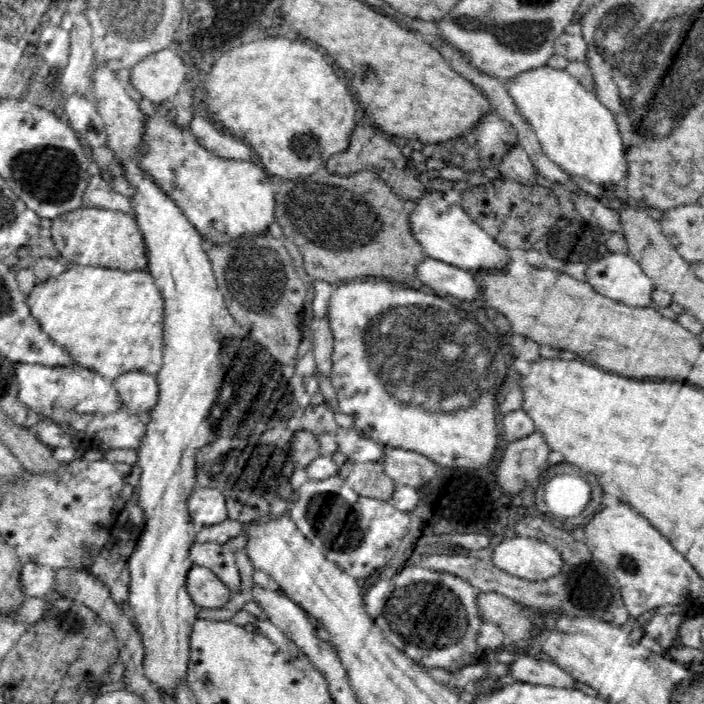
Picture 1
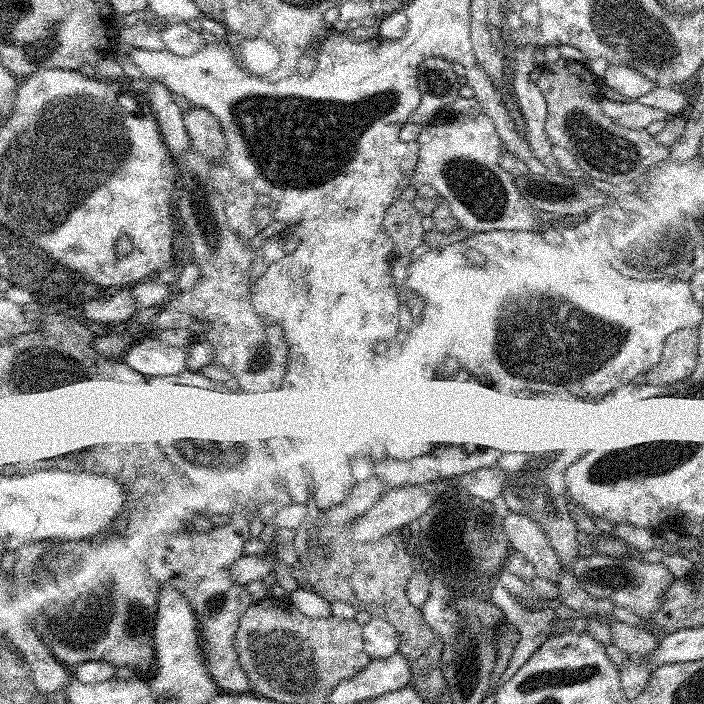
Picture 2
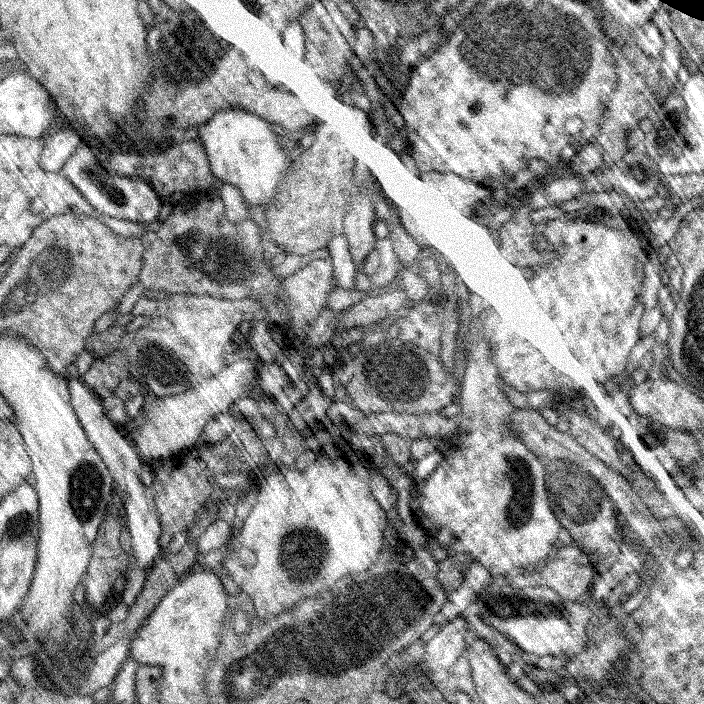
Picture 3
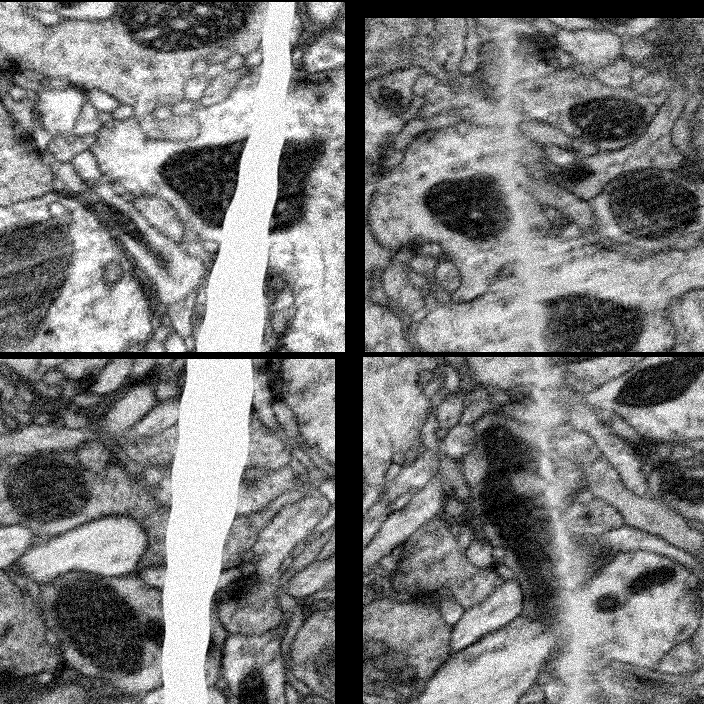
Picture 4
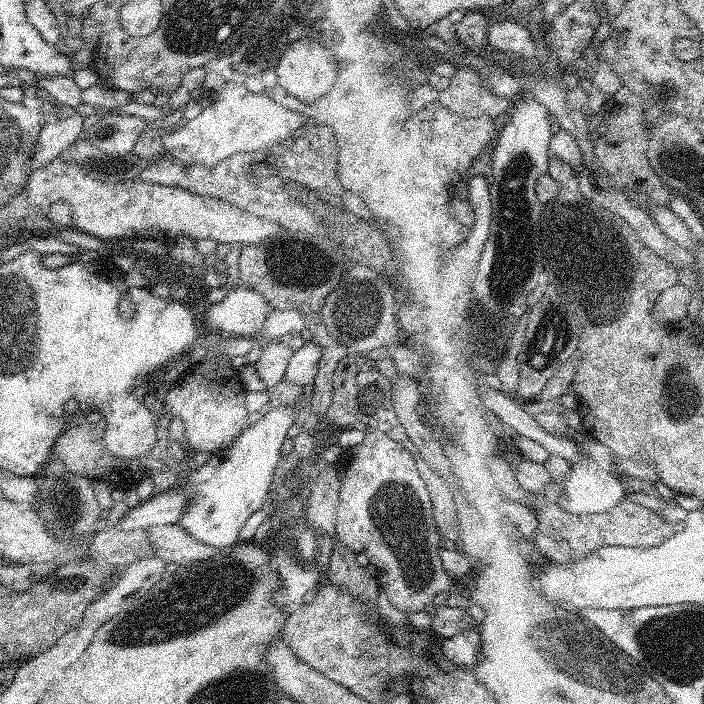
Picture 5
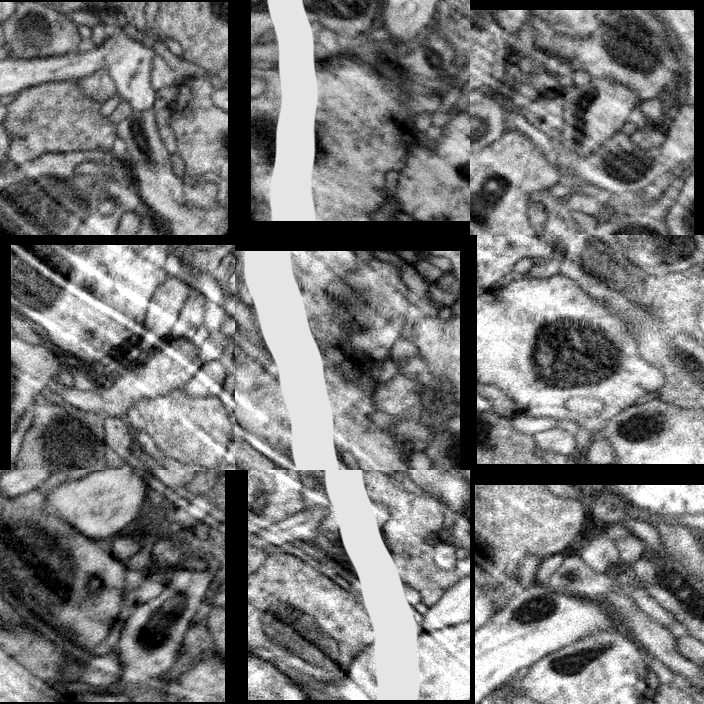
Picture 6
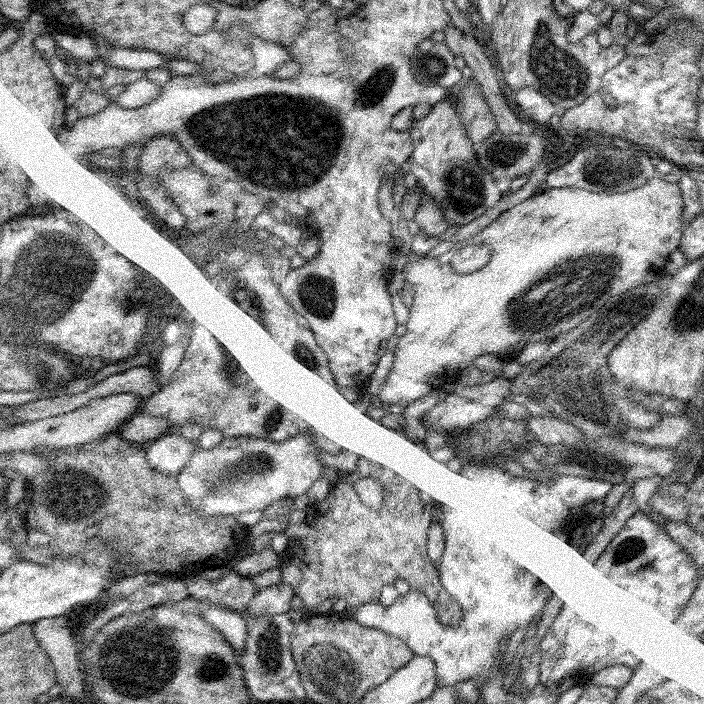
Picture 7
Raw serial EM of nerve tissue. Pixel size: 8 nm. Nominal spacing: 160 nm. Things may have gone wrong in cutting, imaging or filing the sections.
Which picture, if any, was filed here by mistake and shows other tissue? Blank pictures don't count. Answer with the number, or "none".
1

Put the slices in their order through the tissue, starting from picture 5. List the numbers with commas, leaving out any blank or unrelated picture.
5, 3, 6, 4, 2, 7

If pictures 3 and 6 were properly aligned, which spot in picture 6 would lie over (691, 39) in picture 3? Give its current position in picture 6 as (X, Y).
(18, 87)

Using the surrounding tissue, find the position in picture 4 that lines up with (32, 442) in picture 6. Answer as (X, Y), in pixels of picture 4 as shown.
(5, 494)

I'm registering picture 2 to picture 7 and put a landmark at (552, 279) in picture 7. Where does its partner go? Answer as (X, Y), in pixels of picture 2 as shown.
(545, 323)

